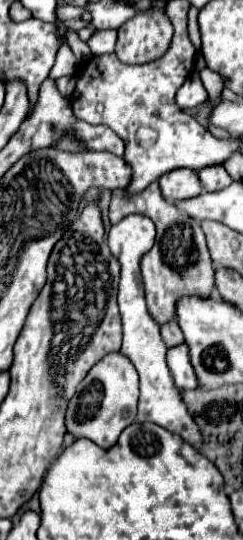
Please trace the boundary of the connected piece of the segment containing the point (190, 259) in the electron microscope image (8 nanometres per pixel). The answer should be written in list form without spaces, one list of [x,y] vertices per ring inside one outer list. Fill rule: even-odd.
[[[153,181],[141,193],[133,193],[131,197],[123,189],[115,189],[109,207],[111,223],[119,223],[129,213],[141,213],[149,217],[157,227],[155,245],[149,253],[145,253],[141,261],[145,295],[147,295],[147,309],[149,315],[157,325],[165,325],[175,321],[177,317],[177,301],[187,295],[195,297],[211,297],[215,289],[215,267],[205,243],[205,235],[201,231],[199,221],[189,217],[187,213],[179,211],[173,203],[165,201],[159,191],[159,183]]]

